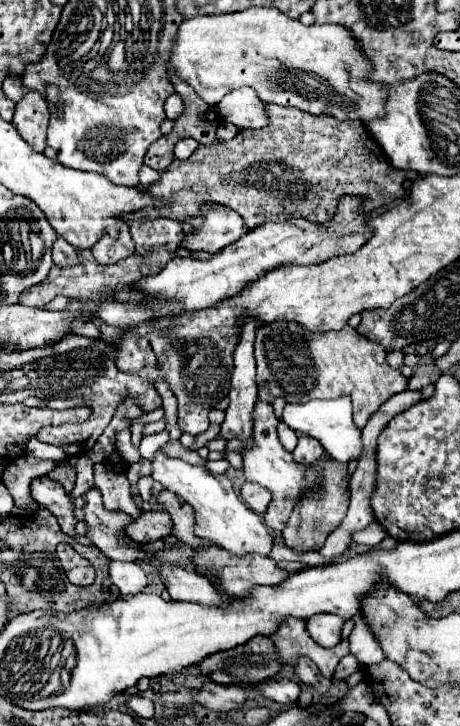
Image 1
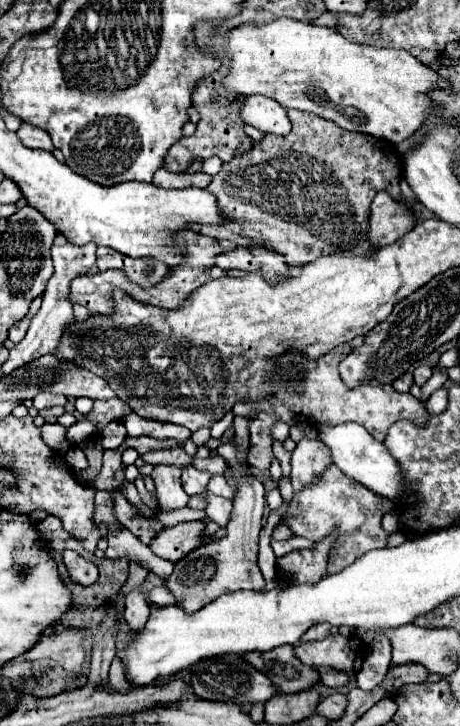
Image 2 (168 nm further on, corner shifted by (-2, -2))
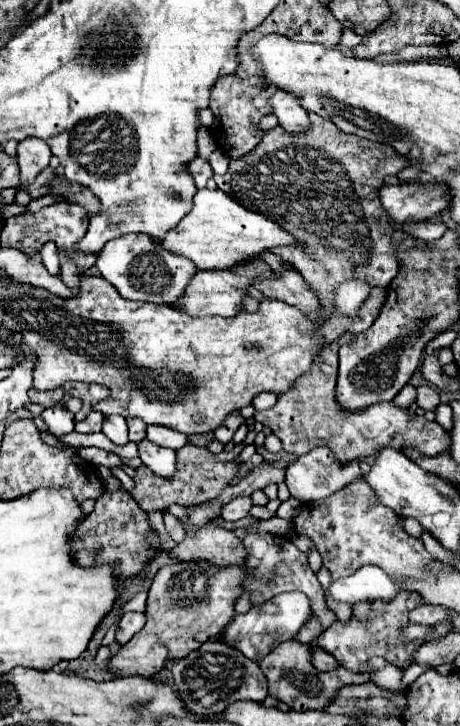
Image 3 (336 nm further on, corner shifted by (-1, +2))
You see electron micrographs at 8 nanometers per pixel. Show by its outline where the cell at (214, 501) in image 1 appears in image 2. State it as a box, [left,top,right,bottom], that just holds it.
[199,489,233,527]

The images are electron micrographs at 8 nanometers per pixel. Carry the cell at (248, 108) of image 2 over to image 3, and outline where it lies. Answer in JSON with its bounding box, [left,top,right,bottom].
[270,89,310,133]

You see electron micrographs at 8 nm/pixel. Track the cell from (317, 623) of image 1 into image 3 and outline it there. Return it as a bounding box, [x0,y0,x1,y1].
[244,533,336,643]

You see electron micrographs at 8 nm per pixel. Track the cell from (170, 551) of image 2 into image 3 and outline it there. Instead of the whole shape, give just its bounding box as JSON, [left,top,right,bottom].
[170,523,246,569]

